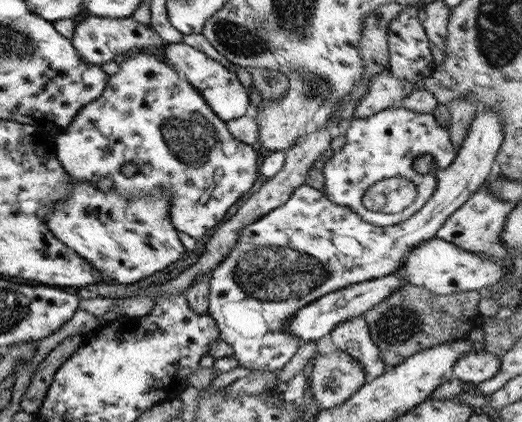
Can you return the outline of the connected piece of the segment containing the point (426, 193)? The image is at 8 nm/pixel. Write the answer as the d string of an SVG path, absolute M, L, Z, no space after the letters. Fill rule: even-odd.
M392 107L366 118L352 118L345 132L343 147L322 167L325 190L323 194L330 202L347 206L374 226L385 227L398 224L418 211L436 188L437 180L432 173L416 173L412 169L412 160L422 154L432 156L437 170L448 168L456 154L449 133L434 121L431 113L422 114L404 107ZM394 176L402 176L414 183L414 200L406 208L394 214L372 212L364 208L361 198L366 189L379 180Z

